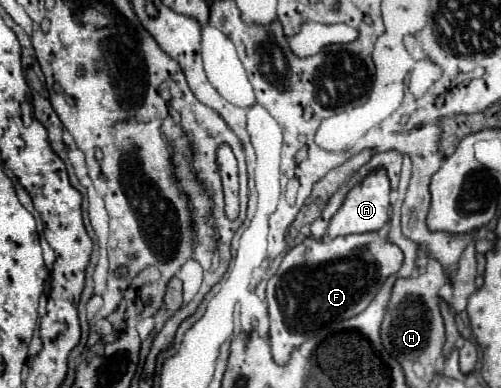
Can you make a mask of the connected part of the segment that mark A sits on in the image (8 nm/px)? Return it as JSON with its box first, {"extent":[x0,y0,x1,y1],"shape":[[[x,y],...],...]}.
{"extent":[327,169,389,239],"shape":[[[377,169],[371,173],[367,179],[363,179],[359,185],[355,185],[343,203],[343,207],[335,213],[335,217],[329,223],[327,237],[335,239],[339,235],[351,235],[351,233],[369,233],[369,231],[379,231],[383,225],[389,221],[389,179],[385,169]]]}

